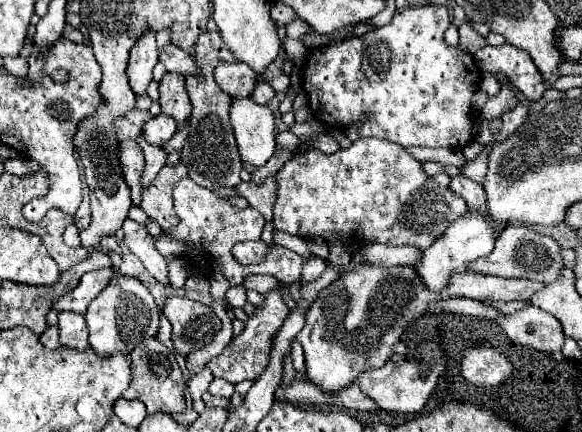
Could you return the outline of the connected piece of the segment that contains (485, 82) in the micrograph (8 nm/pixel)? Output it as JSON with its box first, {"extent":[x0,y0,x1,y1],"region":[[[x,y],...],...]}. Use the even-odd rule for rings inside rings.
{"extent":[479,73,499,97],"region":[[[483,73],[483,75],[479,77],[479,87],[481,87],[483,91],[487,91],[491,97],[499,93],[499,81],[497,81],[495,75],[489,75],[489,73]]]}

